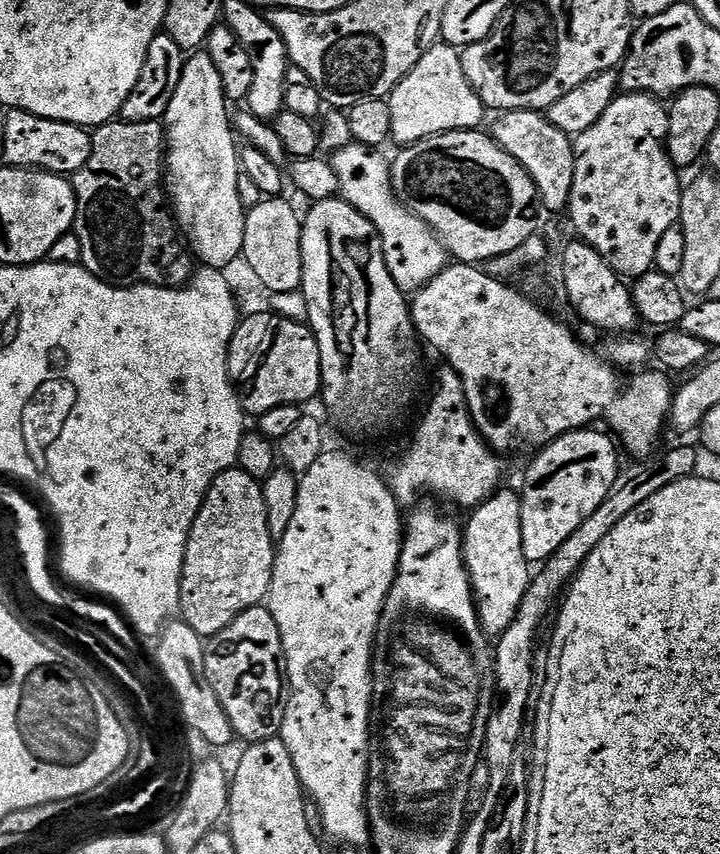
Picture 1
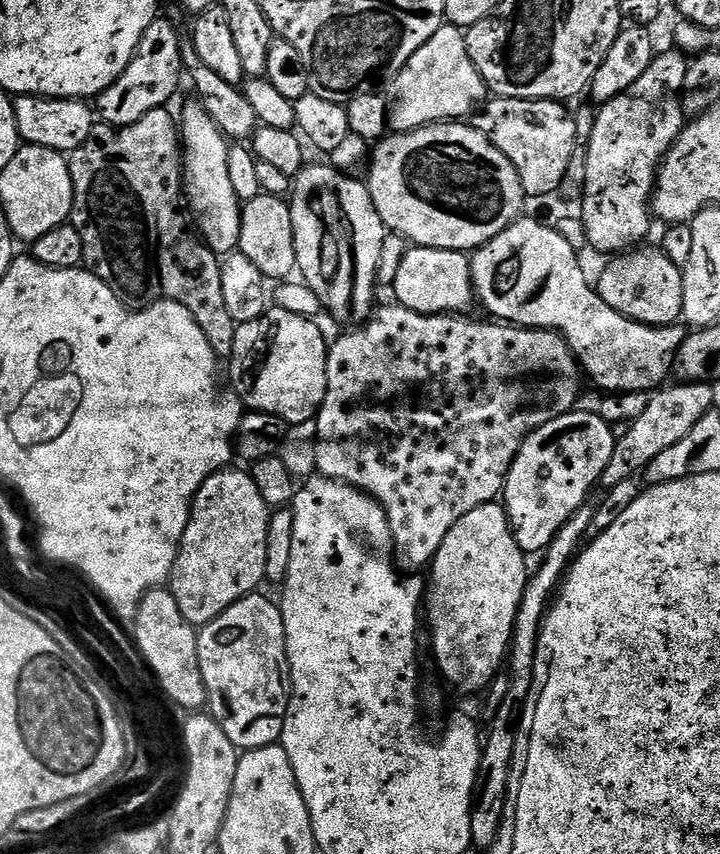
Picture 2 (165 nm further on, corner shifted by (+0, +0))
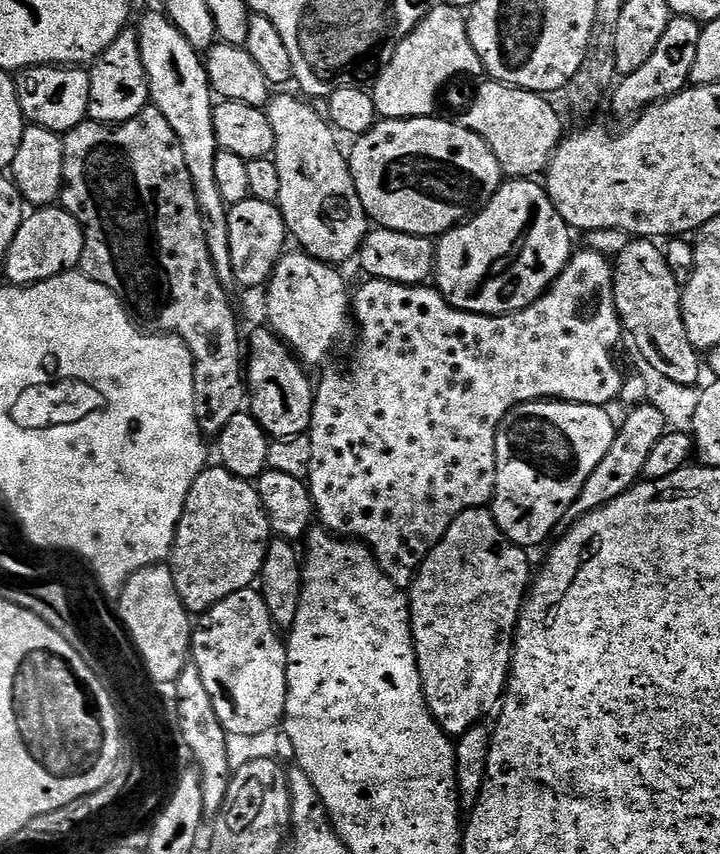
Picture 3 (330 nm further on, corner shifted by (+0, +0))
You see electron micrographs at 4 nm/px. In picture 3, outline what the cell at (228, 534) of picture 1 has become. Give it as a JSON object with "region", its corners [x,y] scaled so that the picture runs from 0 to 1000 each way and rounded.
{"region":[[[310,546],[294,547],[285,547],[283,552],[275,555],[269,569],[264,569],[264,578],[258,583],[253,607],[247,611],[236,652],[242,686],[247,686],[247,696],[267,719],[289,717],[303,705],[319,700],[319,696],[351,687],[372,648],[372,633],[381,628],[361,580],[356,576],[354,566],[319,555]]]}

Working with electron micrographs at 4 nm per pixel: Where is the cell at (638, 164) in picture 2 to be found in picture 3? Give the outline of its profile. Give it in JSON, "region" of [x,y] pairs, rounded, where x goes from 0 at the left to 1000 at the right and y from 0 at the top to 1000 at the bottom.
{"region":[[[935,19],[931,30],[925,30],[925,40],[919,40],[914,49],[914,59],[903,63],[903,69],[888,82],[881,82],[881,87],[865,90],[854,100],[847,112],[851,129],[861,136],[878,138],[894,128],[904,126],[907,122],[929,117],[932,112],[939,112],[957,102],[958,82],[964,82],[974,32],[974,25],[951,19]]]}

